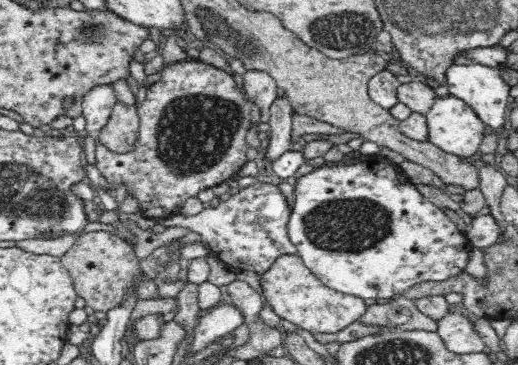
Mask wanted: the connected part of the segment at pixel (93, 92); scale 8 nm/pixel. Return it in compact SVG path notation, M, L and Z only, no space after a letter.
M98 84L92 86L83 96L82 115L86 119L85 132L98 134L106 126L112 108L116 102L116 95L111 84Z

